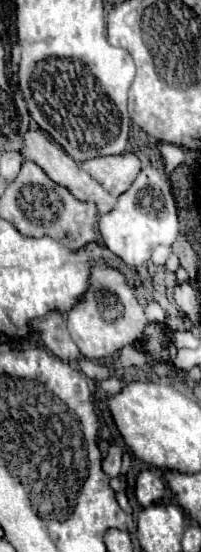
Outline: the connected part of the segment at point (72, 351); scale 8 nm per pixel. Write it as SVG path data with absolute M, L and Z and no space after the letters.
M47 312L41 318L35 318L29 322L31 330L37 332L41 336L41 340L45 342L45 346L63 362L75 362L79 358L79 348L77 344L71 340L65 322L65 316L59 312Z

